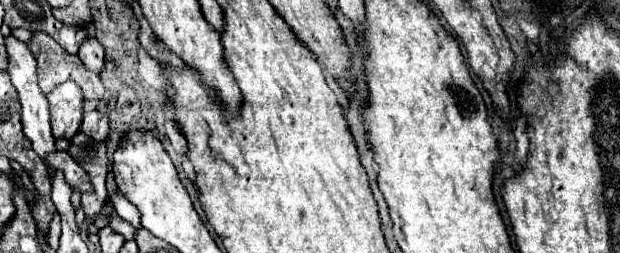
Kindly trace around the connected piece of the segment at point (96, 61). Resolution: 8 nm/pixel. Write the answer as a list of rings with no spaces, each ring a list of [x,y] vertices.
[[[87,38],[81,44],[81,48],[79,48],[81,62],[85,64],[85,68],[89,68],[95,74],[99,74],[101,68],[103,68],[103,64],[105,64],[103,56],[105,56],[105,50],[103,50],[103,46],[95,38]]]

